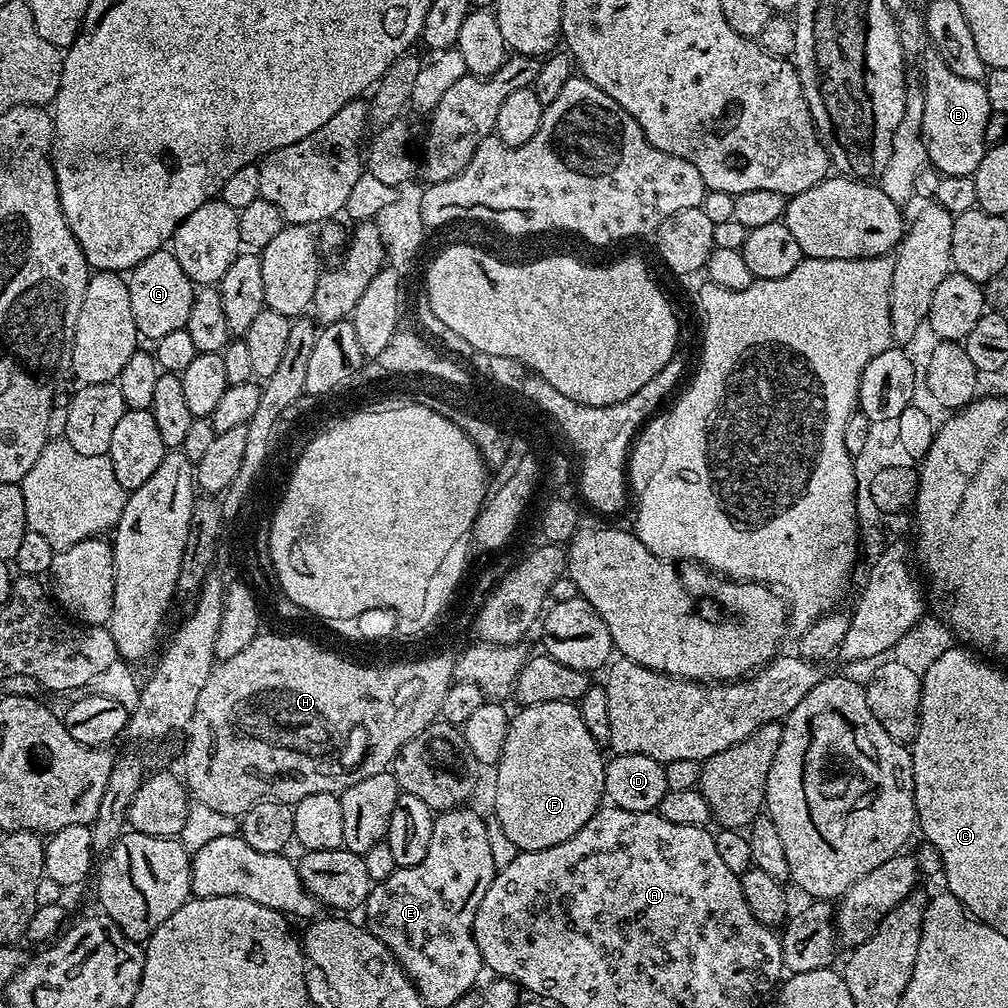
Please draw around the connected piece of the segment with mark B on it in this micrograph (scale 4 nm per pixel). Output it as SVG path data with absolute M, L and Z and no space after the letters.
M925 47L922 54L924 100L922 130L928 161L943 176L975 175L978 164L988 149L986 134L993 110L981 81L954 74L935 48Z

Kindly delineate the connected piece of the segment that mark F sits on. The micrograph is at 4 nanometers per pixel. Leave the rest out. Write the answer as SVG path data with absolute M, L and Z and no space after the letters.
M559 700L558 702L542 702L541 704L530 704L519 709L520 713L511 717L512 725L506 734L506 746L502 746L502 758L494 766L496 772L496 812L494 818L506 830L510 842L514 842L517 850L522 852L533 852L534 850L546 850L550 846L558 846L566 842L579 830L579 828L596 813L605 799L604 794L604 766L605 757L600 757L601 745L590 738L590 730L586 730L586 722L582 722L582 714L575 703Z

